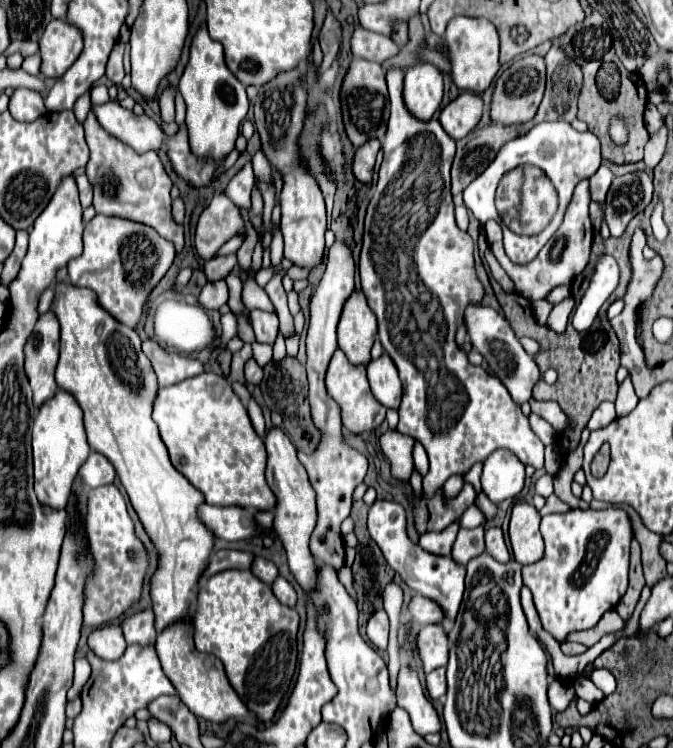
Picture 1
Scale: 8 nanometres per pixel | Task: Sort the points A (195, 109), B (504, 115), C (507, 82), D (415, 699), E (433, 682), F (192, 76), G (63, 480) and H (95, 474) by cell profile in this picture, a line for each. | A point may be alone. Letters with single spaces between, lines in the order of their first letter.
A F
B C
D
E
G
H

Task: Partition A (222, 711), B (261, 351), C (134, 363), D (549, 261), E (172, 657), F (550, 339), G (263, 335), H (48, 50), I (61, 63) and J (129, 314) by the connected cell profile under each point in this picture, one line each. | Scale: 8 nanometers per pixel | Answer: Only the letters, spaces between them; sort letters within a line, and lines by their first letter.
A E
B
C
D
F
G
H I
J

